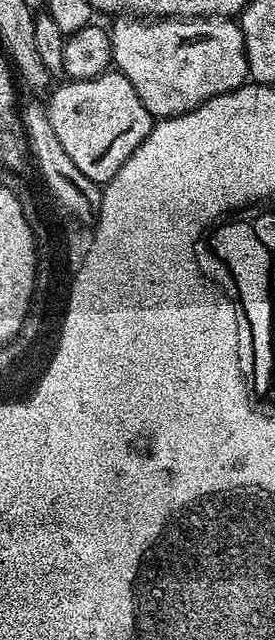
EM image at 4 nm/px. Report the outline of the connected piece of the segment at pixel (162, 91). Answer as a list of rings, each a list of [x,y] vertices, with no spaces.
[[[118,17],[109,24],[113,66],[136,89],[136,97],[144,101],[144,109],[155,120],[171,119],[188,113],[212,97],[220,97],[229,91],[241,91],[250,79],[250,66],[244,45],[241,26],[230,17]]]

